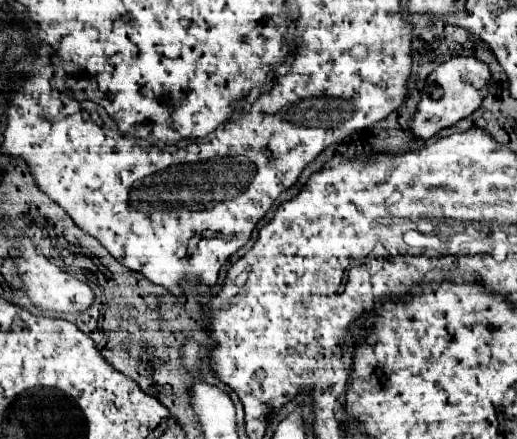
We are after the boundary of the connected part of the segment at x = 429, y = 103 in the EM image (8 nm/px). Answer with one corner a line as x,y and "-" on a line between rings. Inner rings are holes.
452,57
450,61
438,65
426,79
422,97
418,103
418,109
408,121
408,131
416,139
430,139
434,133
438,133
444,127
454,125
456,121
468,117
474,113
480,103
482,95
480,89
490,81
490,69
476,57

